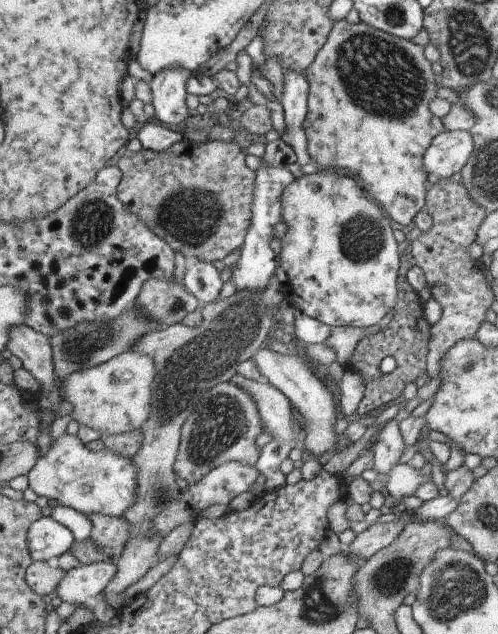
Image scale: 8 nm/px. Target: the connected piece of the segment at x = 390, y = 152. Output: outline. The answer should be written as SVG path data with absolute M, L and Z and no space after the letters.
M343 19L343 21L336 23L334 31L331 33L329 41L327 41L327 46L323 47L318 59L315 59L315 63L311 65L308 77L311 81L311 97L305 129L309 139L309 153L311 153L313 162L353 176L367 191L367 195L385 209L386 215L391 217L391 222L394 222L399 228L408 230L413 225L417 213L425 208L426 199L429 196L430 176L427 175L424 159L426 151L430 148L437 134L437 131L431 125L434 114L429 109L431 101L438 97L437 91L440 82L433 72L432 63L425 59L425 55L423 55L423 47L419 47L419 45L415 45L409 40L400 39L389 33L379 31L379 29L369 27L367 23L362 21L351 23L349 19Z

